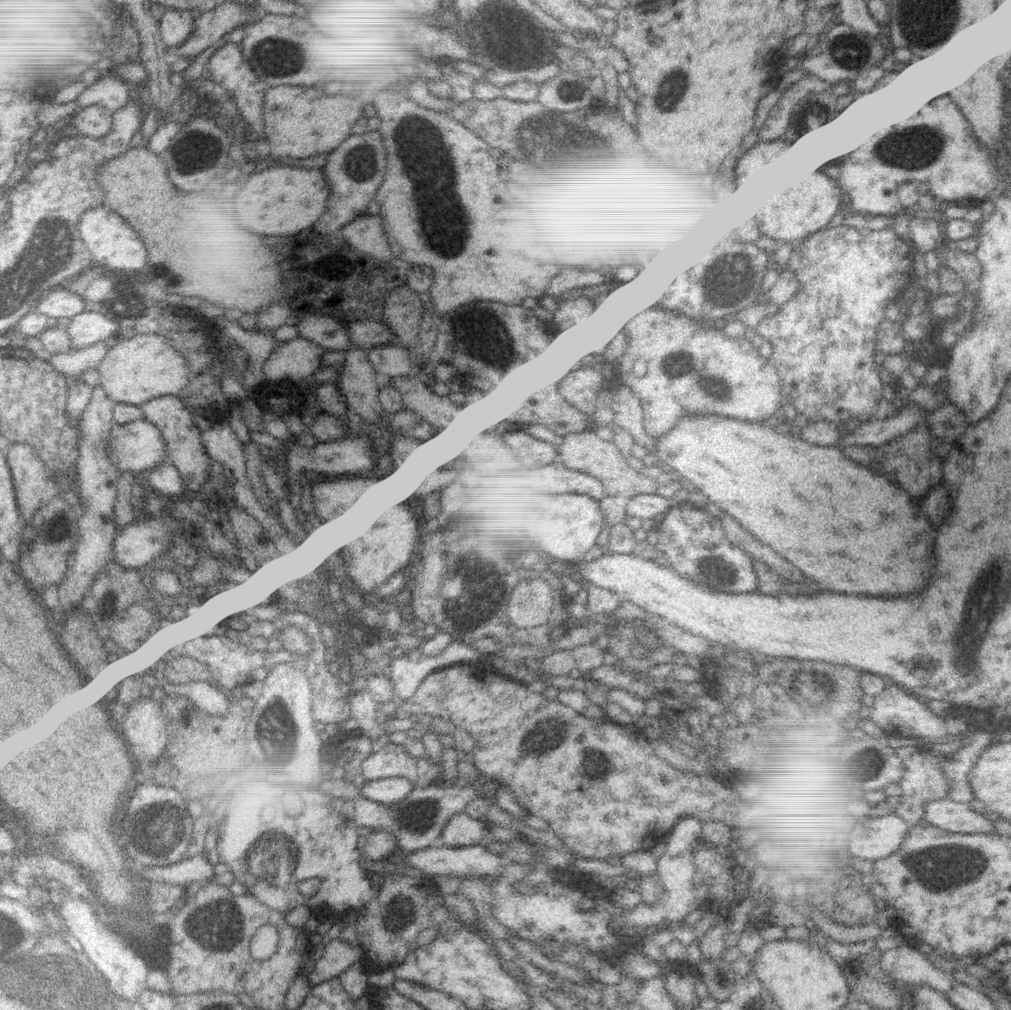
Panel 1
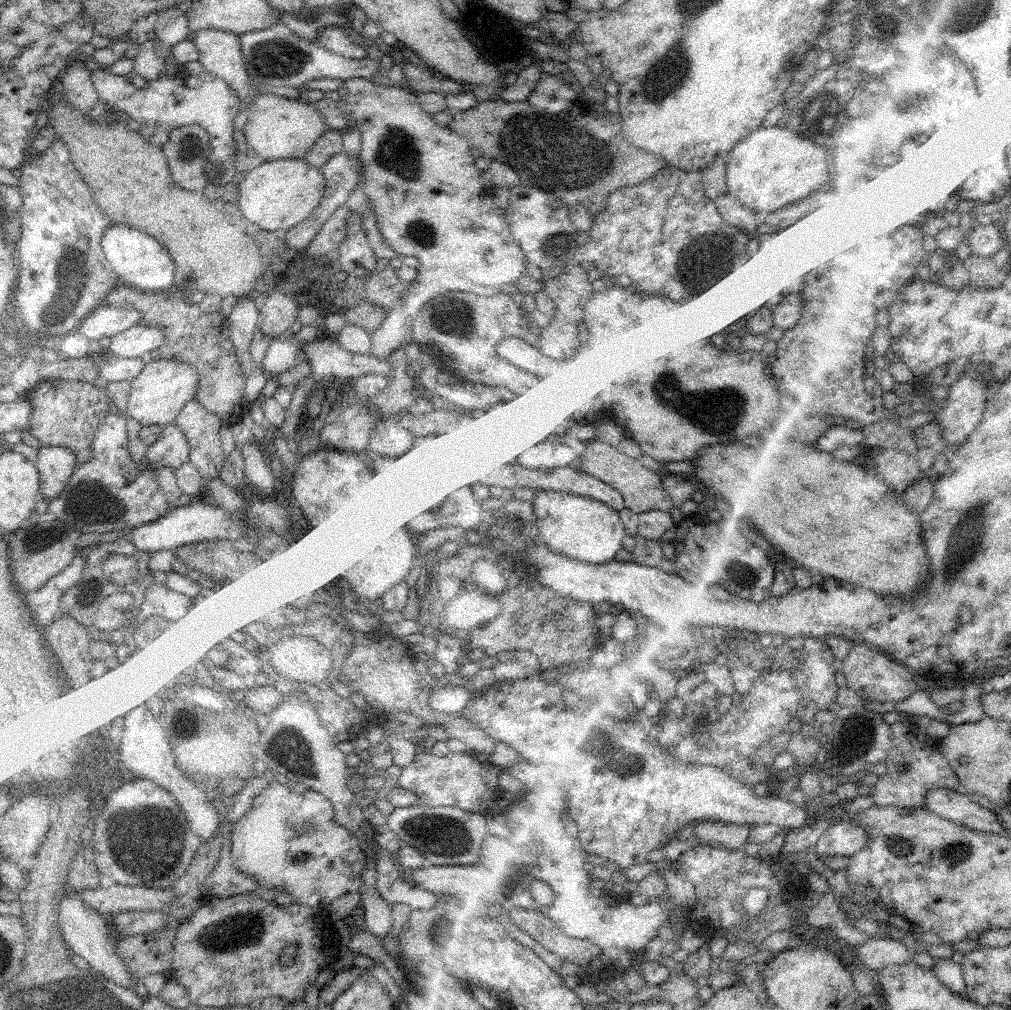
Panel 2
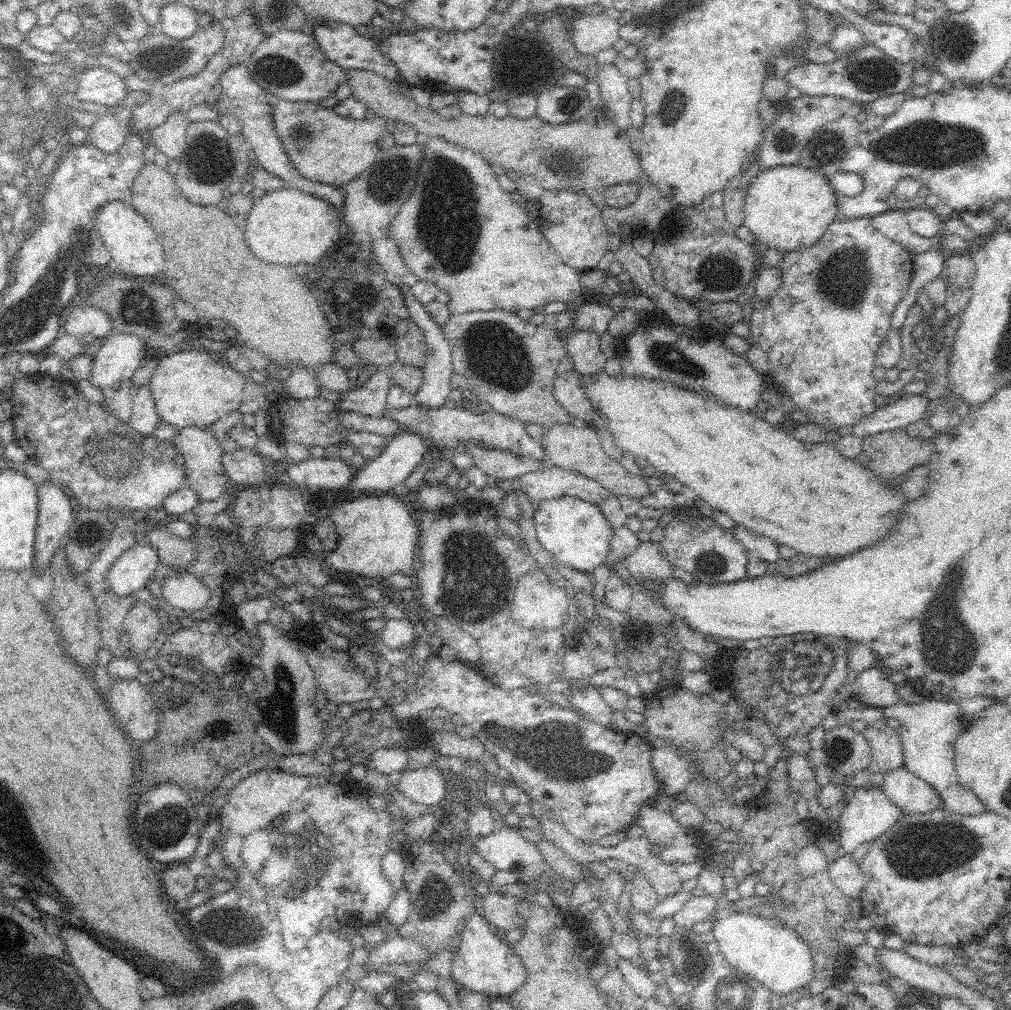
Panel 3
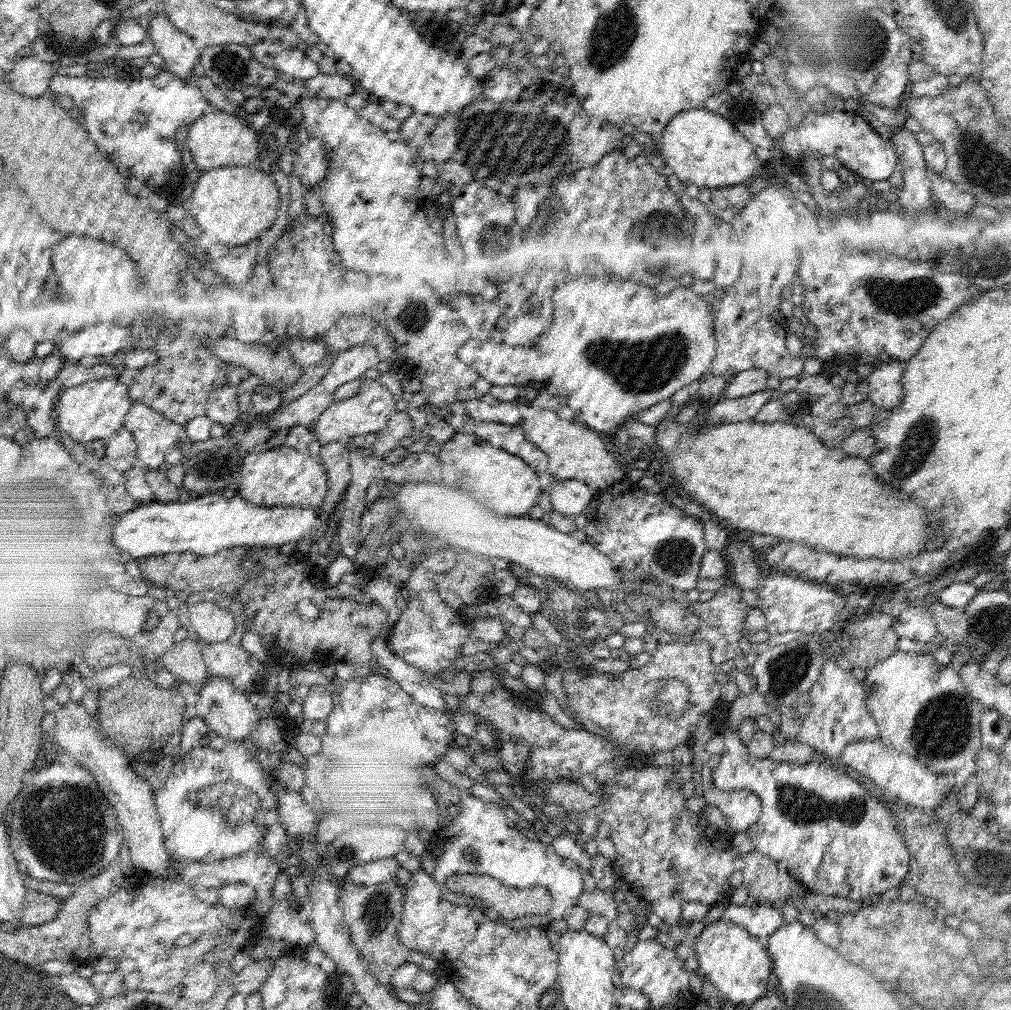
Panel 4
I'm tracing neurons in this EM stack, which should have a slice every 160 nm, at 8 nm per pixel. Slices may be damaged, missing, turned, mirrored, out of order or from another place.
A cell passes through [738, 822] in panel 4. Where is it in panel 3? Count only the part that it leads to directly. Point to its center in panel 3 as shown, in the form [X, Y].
[868, 813]

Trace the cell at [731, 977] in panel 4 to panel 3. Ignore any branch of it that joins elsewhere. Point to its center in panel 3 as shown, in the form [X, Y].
[762, 947]

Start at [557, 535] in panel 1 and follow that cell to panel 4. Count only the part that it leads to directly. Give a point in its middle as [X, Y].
[502, 483]

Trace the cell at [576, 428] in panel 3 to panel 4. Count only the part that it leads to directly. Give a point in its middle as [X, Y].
[576, 454]

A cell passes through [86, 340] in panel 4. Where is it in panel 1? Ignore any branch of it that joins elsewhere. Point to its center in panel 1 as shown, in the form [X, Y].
[87, 328]

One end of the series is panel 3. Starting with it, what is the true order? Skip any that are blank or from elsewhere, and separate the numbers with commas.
3, 1, 2, 4

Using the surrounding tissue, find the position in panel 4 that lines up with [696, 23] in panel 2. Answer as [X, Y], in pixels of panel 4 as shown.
[637, 1]

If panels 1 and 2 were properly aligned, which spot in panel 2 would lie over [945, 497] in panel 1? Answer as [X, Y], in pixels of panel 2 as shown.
[924, 490]

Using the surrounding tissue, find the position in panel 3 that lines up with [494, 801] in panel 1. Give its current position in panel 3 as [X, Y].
[512, 790]

